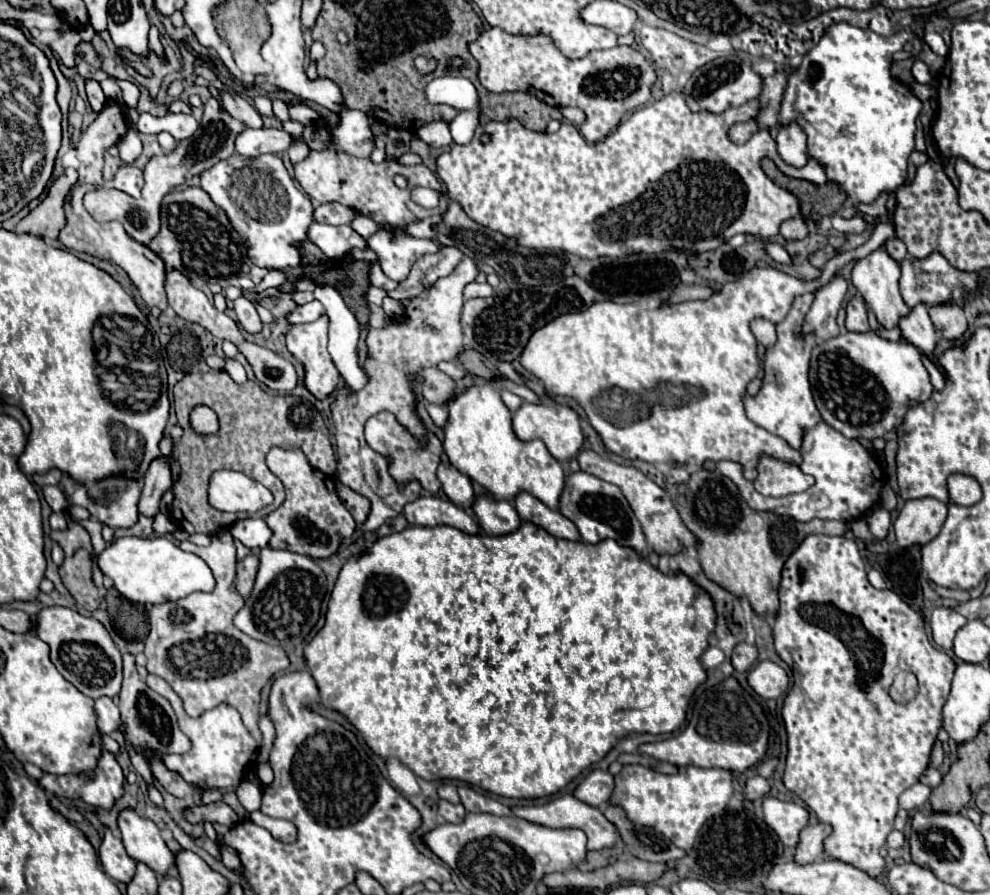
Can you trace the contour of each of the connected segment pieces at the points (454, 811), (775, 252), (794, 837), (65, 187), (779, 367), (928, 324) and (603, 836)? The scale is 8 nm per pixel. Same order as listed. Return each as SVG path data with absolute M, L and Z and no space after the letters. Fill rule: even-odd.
M439 800L439 814L451 824L459 824L465 818L465 808L461 804L449 804L447 800Z
M765 242L765 252L767 252L771 258L775 258L777 262L781 262L781 264L791 264L791 258L789 258L789 254L785 252L785 248L779 246L779 244L777 244L775 248L773 248L773 246L775 246L775 242L771 242L771 244Z
M773 796L763 800L763 816L785 846L797 846L799 832L809 824L809 812L803 806Z
M67 168L63 176L55 178L45 200L33 208L17 226L17 234L33 234L41 238L57 238L59 230L65 226L65 212L63 202L69 194L71 186L77 182L77 172L73 168Z
M813 294L797 296L787 318L781 324L777 324L777 344L769 348L765 354L763 388L755 398L745 396L747 418L753 424L765 428L767 432L783 438L795 450L801 448L803 430L813 428L815 424L821 422L821 414L815 408L811 384L809 384L809 358L815 346L815 338L801 336L801 324L803 324L805 312L809 312L811 308L811 302L813 302Z
M917 304L917 308L913 308L907 316L903 316L901 322L899 322L899 328L901 328L903 340L907 340L917 350L921 350L923 354L927 354L927 358L939 368L939 372L945 374L945 370L939 366L937 358L933 358L933 350L937 346L939 334L933 328L933 322L931 322L931 318L927 314L925 304Z
M563 794L563 796L547 802L545 806L519 806L519 808L513 808L513 814L523 818L523 820L529 820L533 824L545 824L549 828L581 828L587 834L587 838L589 838L589 844L587 844L589 850L613 848L615 842L619 840L617 826L613 822L609 822L599 808L589 806L589 804L577 800L571 794Z

